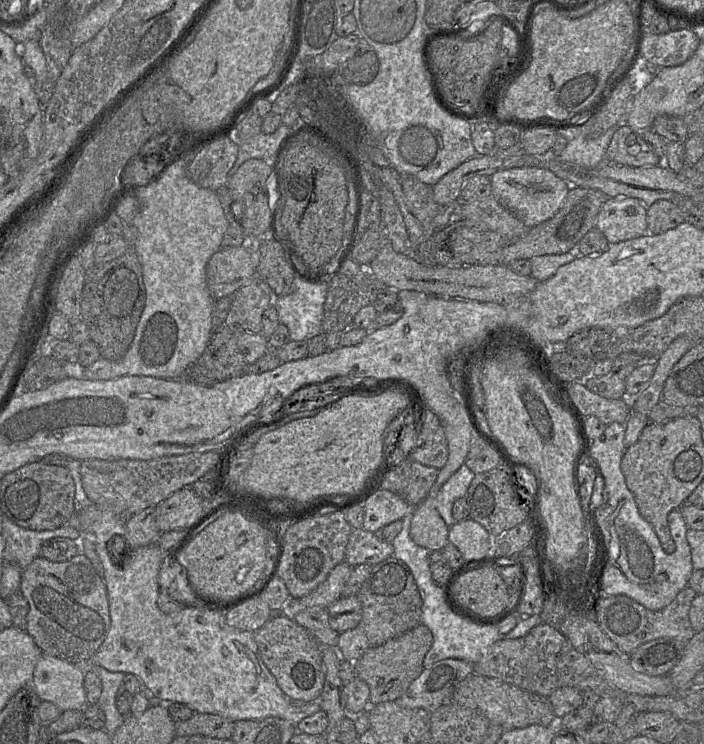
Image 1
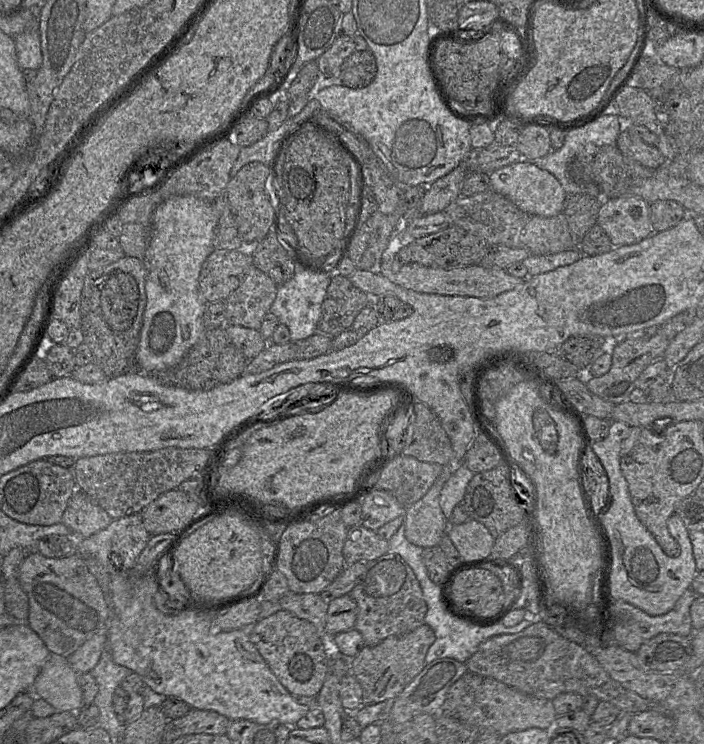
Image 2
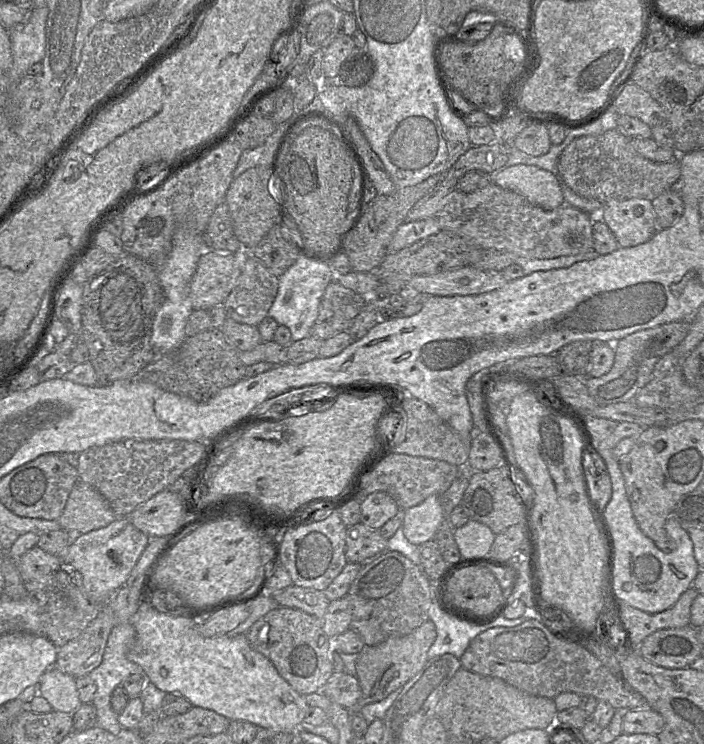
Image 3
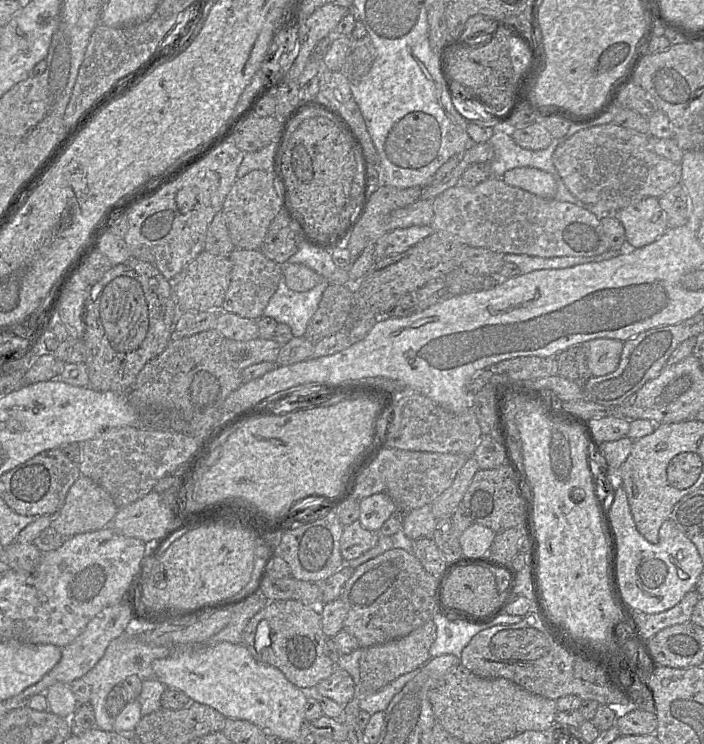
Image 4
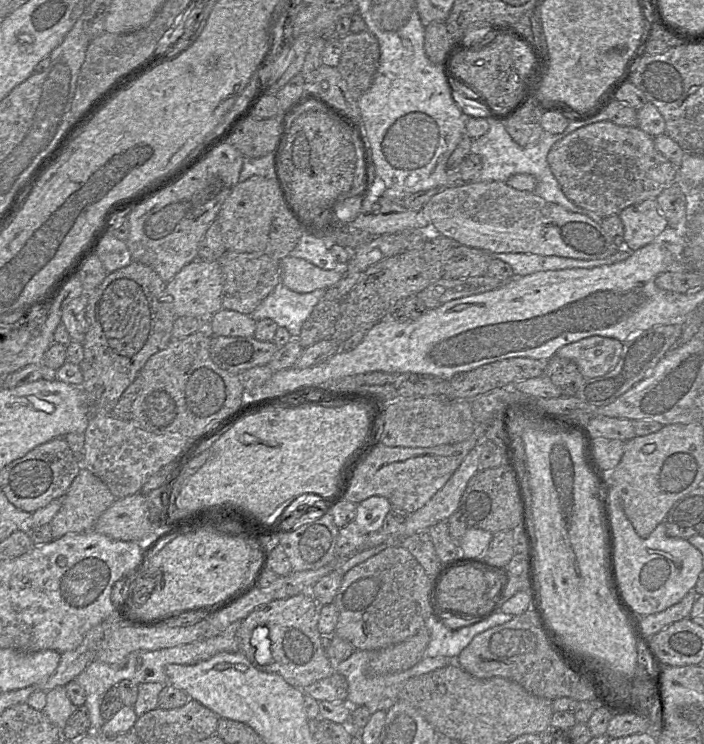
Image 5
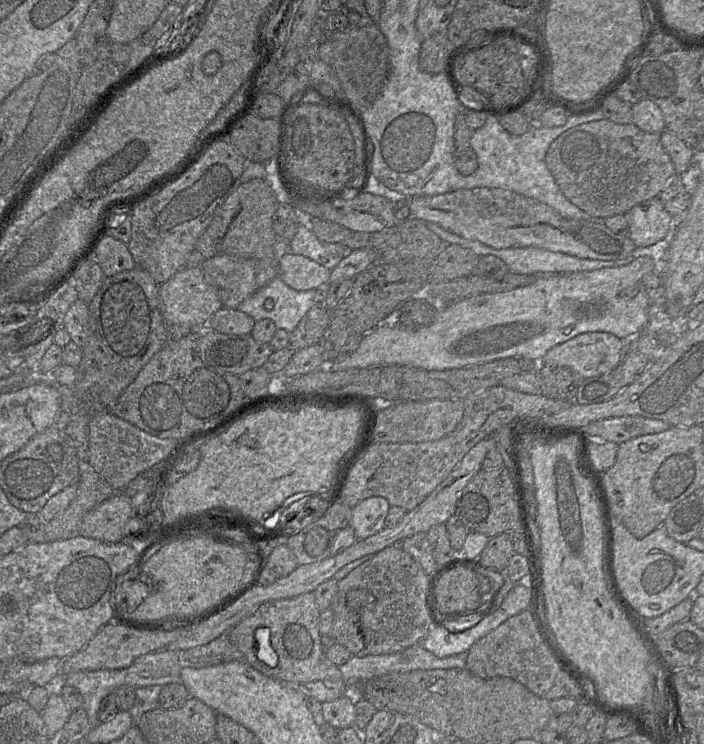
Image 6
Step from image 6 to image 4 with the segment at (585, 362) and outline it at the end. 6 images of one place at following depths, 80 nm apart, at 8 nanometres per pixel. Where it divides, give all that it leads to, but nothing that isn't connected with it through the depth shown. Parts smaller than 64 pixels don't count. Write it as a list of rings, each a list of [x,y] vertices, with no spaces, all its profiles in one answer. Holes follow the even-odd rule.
[[[597,338],[582,344],[591,376],[600,377],[612,373],[618,367],[623,342]]]

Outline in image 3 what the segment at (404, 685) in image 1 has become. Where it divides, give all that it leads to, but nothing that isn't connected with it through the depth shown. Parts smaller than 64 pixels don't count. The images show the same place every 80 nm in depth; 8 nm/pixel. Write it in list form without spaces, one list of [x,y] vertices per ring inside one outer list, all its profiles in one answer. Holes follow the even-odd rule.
[[[427,620],[409,634],[390,637],[374,646],[364,646],[356,661],[356,677],[361,689],[358,708],[379,702],[392,692],[400,690],[424,667],[428,661],[428,650],[435,639],[435,624]]]

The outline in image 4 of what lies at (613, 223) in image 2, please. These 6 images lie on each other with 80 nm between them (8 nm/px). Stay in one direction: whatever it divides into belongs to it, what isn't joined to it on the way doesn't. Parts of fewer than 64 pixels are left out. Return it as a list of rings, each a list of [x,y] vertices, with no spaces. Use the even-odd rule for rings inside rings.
[[[647,197],[612,215],[623,225],[626,242],[635,249],[653,243],[668,229],[666,215],[658,199]]]

